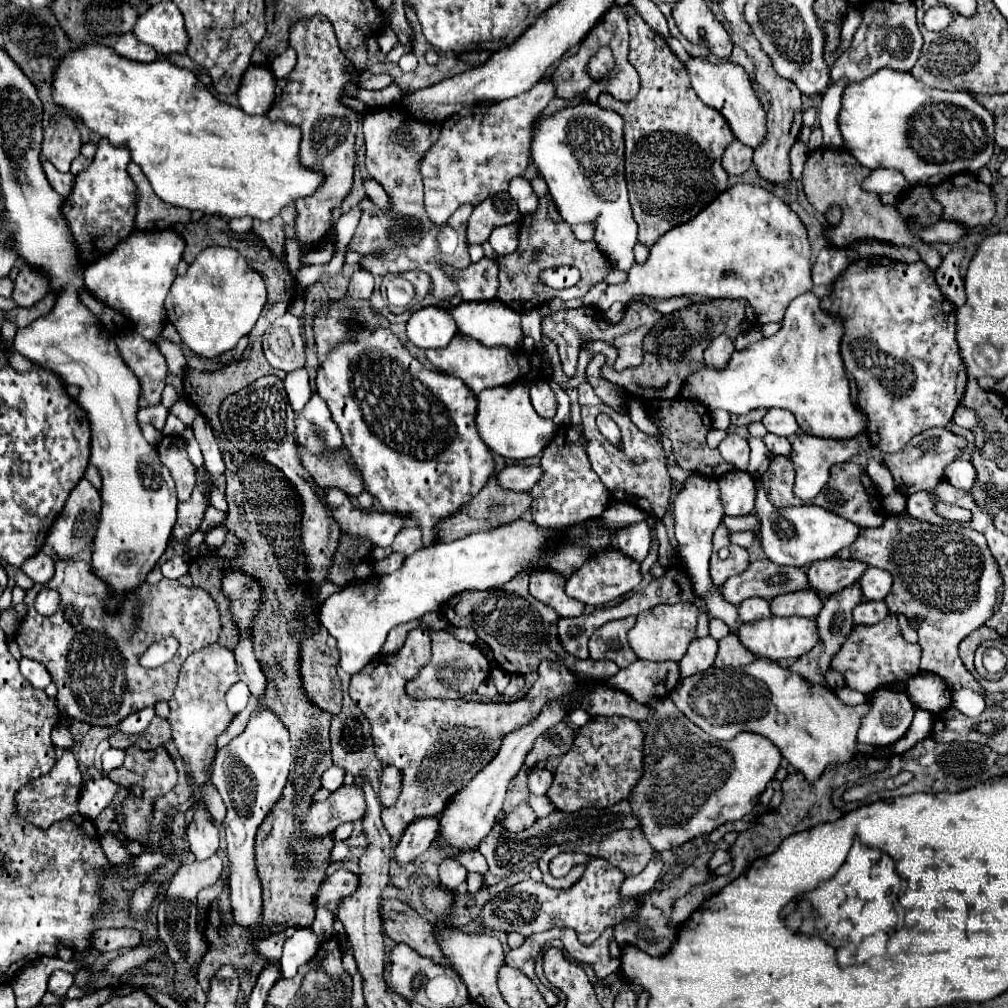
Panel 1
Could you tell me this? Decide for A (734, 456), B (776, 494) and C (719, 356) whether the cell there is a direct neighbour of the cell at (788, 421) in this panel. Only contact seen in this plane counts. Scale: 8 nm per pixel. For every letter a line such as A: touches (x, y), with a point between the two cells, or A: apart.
A: apart
B: apart
C: apart

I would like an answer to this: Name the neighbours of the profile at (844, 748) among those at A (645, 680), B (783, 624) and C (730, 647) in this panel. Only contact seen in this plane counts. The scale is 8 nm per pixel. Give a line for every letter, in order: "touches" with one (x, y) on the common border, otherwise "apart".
A: touches (674, 685)
B: touches (771, 660)
C: touches (735, 666)

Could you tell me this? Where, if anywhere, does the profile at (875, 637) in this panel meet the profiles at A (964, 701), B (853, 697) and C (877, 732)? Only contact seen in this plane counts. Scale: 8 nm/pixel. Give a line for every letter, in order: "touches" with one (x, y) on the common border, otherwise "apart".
A: apart
B: touches (856, 690)
C: touches (878, 689)

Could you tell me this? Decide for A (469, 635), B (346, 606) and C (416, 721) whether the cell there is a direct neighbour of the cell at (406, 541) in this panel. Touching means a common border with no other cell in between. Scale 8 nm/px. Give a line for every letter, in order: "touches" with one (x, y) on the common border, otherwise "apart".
A: apart
B: touches (414, 551)
C: apart

